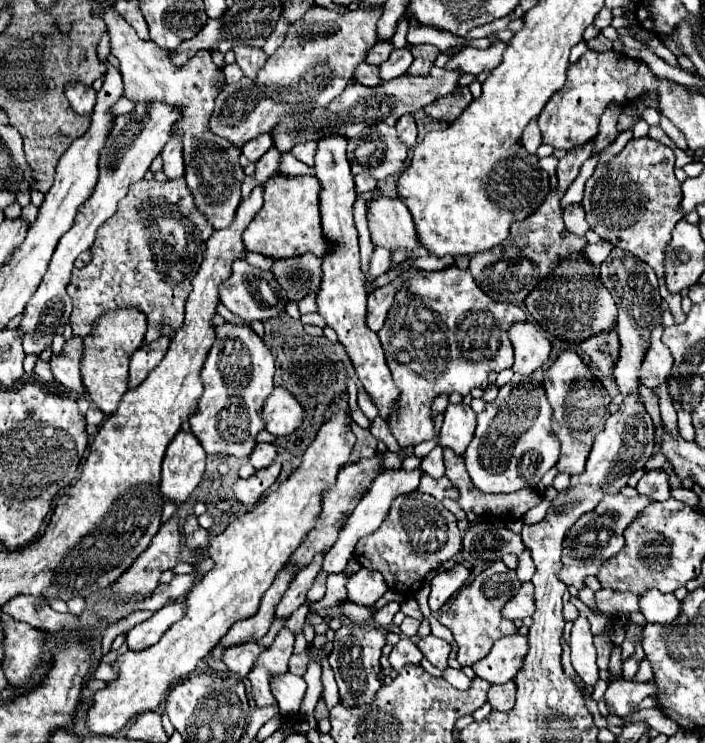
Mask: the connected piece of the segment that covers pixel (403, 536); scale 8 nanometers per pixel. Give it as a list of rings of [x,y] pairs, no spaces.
[[[412,492],[402,494],[392,502],[382,526],[356,544],[354,558],[360,566],[382,572],[390,590],[398,594],[410,594],[424,584],[422,580],[430,570],[450,560],[460,548],[462,538],[456,524],[456,516],[446,510],[436,498]]]

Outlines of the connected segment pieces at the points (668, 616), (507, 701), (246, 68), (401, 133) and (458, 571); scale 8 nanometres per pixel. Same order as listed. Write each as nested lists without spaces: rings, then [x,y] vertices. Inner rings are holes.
[[[648,590],[646,594],[640,596],[640,610],[648,622],[670,626],[680,616],[680,600],[674,594]]]
[[[514,682],[492,684],[490,690],[488,690],[488,704],[490,704],[494,710],[508,712],[508,710],[514,706],[514,694],[516,694]]]
[[[236,46],[234,52],[236,52],[236,64],[242,68],[244,76],[256,80],[258,70],[266,62],[266,54],[260,48],[250,48],[250,46]]]
[[[404,114],[398,122],[396,122],[396,130],[398,130],[398,138],[408,146],[412,148],[416,144],[416,138],[418,138],[418,128],[416,128],[416,122],[410,114]]]
[[[456,564],[454,568],[434,576],[430,582],[430,610],[432,612],[440,610],[450,600],[450,596],[464,586],[468,576],[470,572],[462,564]]]

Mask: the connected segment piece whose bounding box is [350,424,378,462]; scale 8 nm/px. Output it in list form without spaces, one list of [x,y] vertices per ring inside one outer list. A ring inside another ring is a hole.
[[[352,424],[352,430],[354,430],[358,442],[354,446],[354,454],[350,456],[350,462],[356,462],[358,458],[372,458],[376,454],[378,440],[370,434],[370,430],[364,430],[364,428],[356,426],[356,424]]]

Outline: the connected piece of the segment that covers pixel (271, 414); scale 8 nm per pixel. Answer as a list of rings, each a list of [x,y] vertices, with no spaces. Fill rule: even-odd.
[[[278,386],[270,394],[270,398],[266,400],[266,406],[262,410],[266,430],[276,436],[294,434],[302,426],[304,416],[306,416],[306,408],[296,400],[294,394],[290,394],[282,386]]]

